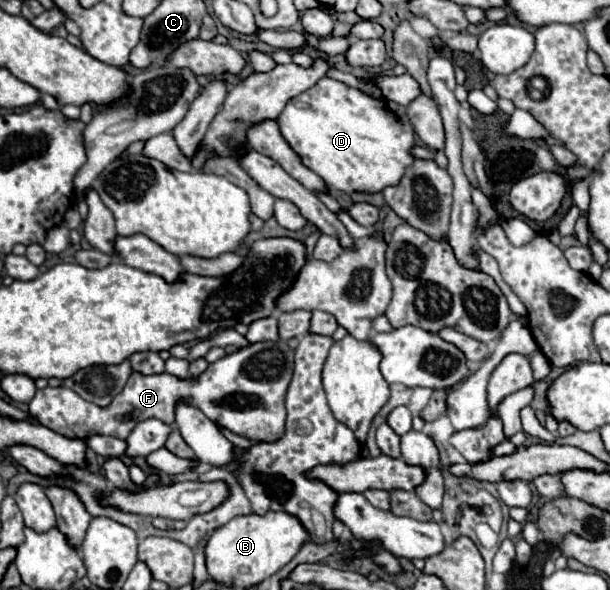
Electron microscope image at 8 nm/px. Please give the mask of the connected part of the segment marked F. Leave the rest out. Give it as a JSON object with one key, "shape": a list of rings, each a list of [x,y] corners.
{"shape":[[[261,341],[247,345],[223,359],[209,363],[199,377],[179,379],[169,373],[141,375],[131,373],[125,389],[113,397],[107,407],[85,401],[67,387],[45,387],[29,401],[29,415],[41,425],[71,439],[91,435],[111,435],[127,439],[139,421],[159,419],[167,425],[175,421],[177,403],[189,403],[201,409],[219,427],[243,435],[251,441],[273,443],[285,435],[285,393],[293,375],[293,349],[283,341]]]}

